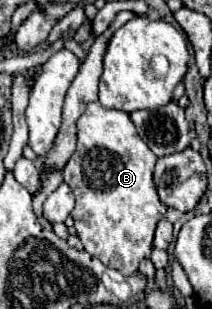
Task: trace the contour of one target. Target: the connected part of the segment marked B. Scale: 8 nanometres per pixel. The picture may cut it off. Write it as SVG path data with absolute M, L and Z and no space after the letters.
M98 101L86 107L76 127L78 127L76 153L62 171L64 183L68 183L76 195L76 207L72 211L76 233L84 249L94 257L98 257L106 267L118 269L124 275L132 275L138 271L138 263L144 257L150 257L156 223L166 213L166 205L160 203L152 181L158 157L148 149L148 145L144 145L144 141L140 141L128 113L118 109L106 109Z

